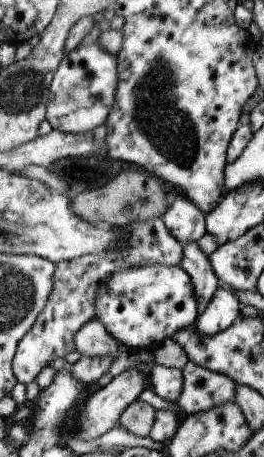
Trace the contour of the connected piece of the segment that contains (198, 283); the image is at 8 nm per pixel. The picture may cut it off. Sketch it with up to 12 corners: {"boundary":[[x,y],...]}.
{"boundary":[[199,244],[184,245],[181,266],[192,277],[201,315],[217,278]]}

